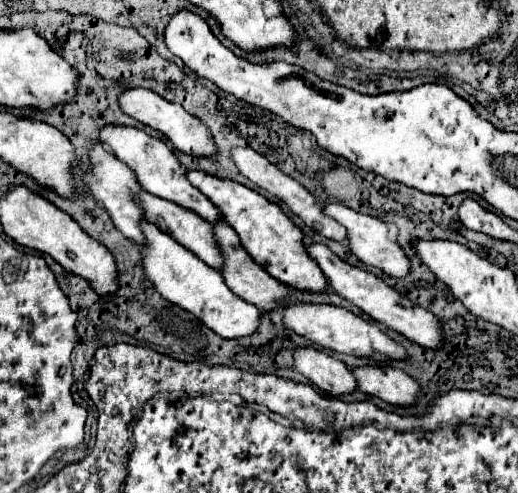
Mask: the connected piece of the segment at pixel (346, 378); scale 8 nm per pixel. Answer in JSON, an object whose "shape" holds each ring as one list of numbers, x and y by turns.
{"shape":[[313,347,293,349,293,369,329,395,343,395,357,389,355,379,345,363]]}

